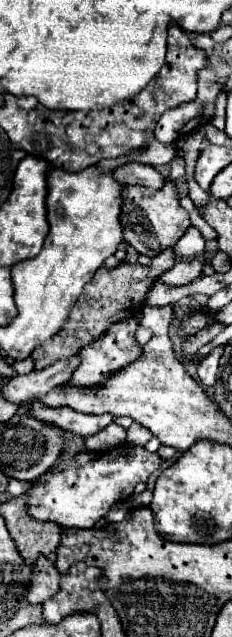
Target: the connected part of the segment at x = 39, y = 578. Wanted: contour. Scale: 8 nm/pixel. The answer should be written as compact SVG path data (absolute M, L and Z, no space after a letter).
M39 554L33 568L31 586L27 590L27 600L31 604L43 604L57 590L59 590L59 570L45 554Z

